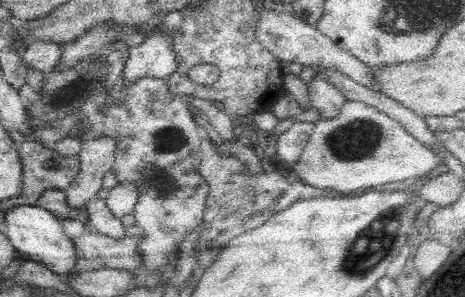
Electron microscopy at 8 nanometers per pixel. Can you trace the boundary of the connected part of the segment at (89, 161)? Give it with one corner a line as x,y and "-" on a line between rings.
97,138
83,143
80,152
81,170
63,191
71,209
86,207
87,201
102,188
103,175
112,170
115,162
116,138

